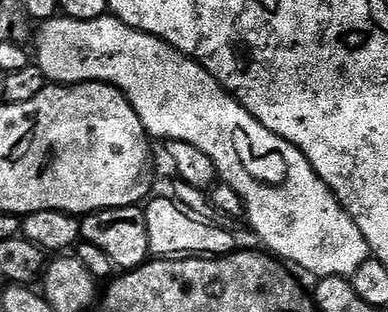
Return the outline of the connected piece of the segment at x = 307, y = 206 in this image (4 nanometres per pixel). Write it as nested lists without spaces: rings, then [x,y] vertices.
[[[64,16],[46,18],[36,27],[36,42],[35,64],[45,73],[50,83],[106,82],[121,91],[133,105],[150,139],[187,140],[187,144],[195,144],[195,148],[207,152],[215,164],[218,179],[229,185],[241,198],[244,217],[249,217],[250,228],[261,237],[260,245],[268,253],[294,267],[302,266],[307,273],[317,278],[349,278],[359,268],[359,264],[371,256],[363,232],[359,232],[355,220],[351,220],[331,188],[327,188],[315,168],[311,168],[307,156],[303,156],[303,152],[287,140],[275,136],[275,132],[263,128],[263,124],[259,124],[251,112],[243,109],[232,94],[186,54],[181,54],[163,40],[131,28],[112,16],[95,20],[75,20]]]

